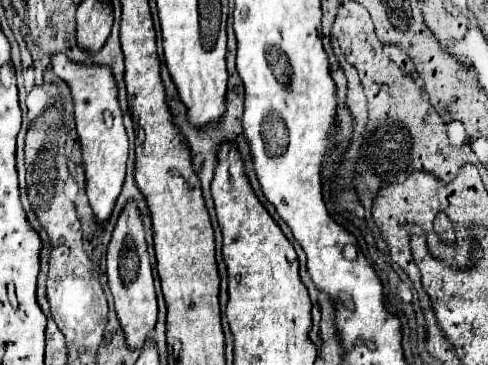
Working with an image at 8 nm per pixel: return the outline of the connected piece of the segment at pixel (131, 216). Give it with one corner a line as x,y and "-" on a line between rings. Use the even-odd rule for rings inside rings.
128,200
118,216
118,222
114,226
114,232
108,244
106,264
108,264
108,286
116,302
116,314
126,334
126,342
130,348
140,348
144,346
150,330
156,324
158,306
156,306
156,290
154,290
154,278
150,268
144,220
134,200

